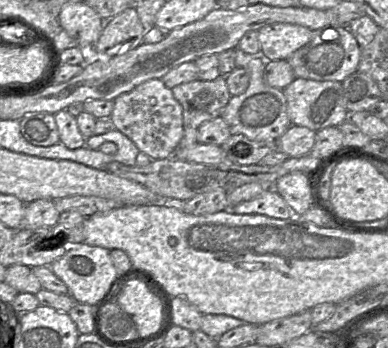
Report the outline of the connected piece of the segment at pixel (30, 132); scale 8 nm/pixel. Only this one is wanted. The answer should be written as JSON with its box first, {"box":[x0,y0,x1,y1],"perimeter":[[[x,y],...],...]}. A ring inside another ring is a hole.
{"box":[19,113,60,147],"perimeter":[[[29,113],[19,120],[22,137],[30,144],[48,147],[60,142],[55,114]]]}

